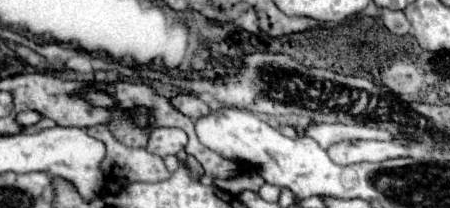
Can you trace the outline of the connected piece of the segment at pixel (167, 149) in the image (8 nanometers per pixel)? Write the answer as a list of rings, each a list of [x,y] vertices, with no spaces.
[[[159,127],[151,133],[149,143],[147,143],[147,151],[161,155],[163,159],[167,155],[175,155],[179,151],[183,151],[187,143],[187,135],[181,129],[173,129],[173,127]]]

